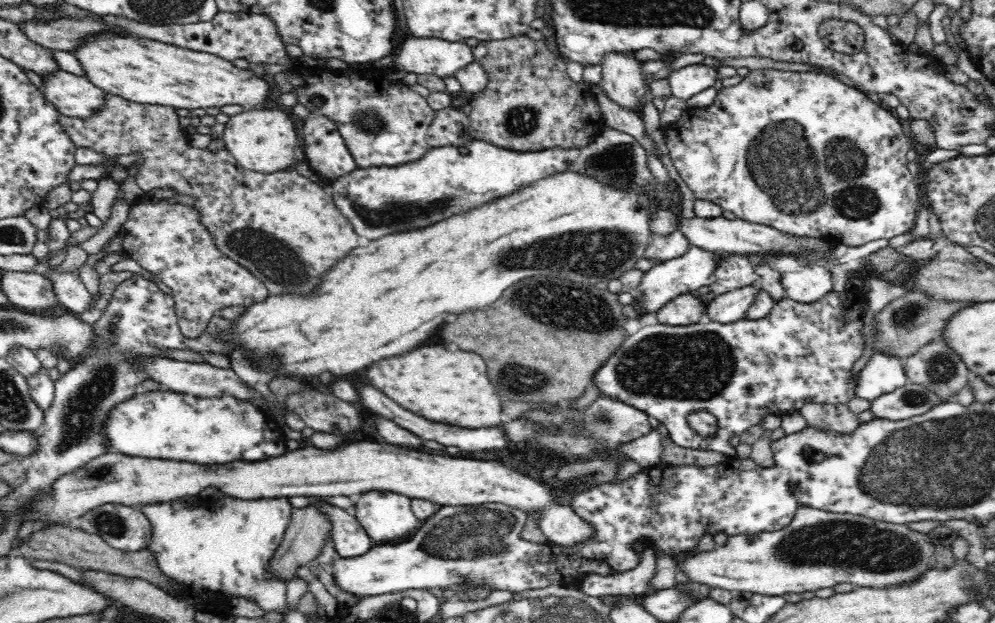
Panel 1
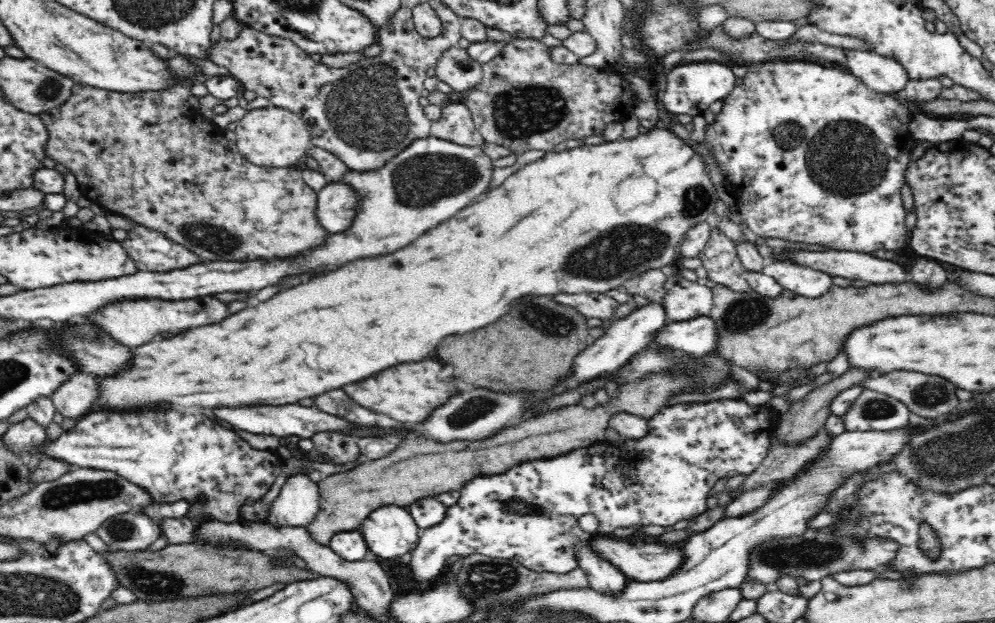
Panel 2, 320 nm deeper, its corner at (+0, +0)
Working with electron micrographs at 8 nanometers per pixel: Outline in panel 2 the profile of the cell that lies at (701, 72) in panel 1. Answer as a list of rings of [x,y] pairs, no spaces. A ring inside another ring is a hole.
[[[712,60],[674,66],[665,76],[666,90],[659,97],[668,111],[676,114],[703,114],[717,100],[723,101],[736,86],[735,75],[730,64]]]

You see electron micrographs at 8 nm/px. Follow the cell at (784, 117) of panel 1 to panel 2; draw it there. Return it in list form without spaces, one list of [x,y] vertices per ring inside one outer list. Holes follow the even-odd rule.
[[[785,59],[778,61],[747,63],[748,74],[744,76],[742,84],[736,85],[731,94],[723,100],[721,112],[715,116],[715,122],[707,125],[705,141],[718,158],[725,180],[735,196],[741,200],[737,204],[740,218],[748,224],[763,241],[768,238],[781,238],[788,242],[805,242],[826,246],[830,251],[850,251],[871,254],[877,250],[896,250],[902,248],[908,240],[910,232],[906,229],[906,212],[904,202],[900,197],[900,190],[904,186],[904,170],[910,162],[912,150],[909,148],[908,129],[913,115],[903,99],[897,95],[882,94],[869,89],[861,78],[846,70],[832,65],[810,60]]]

